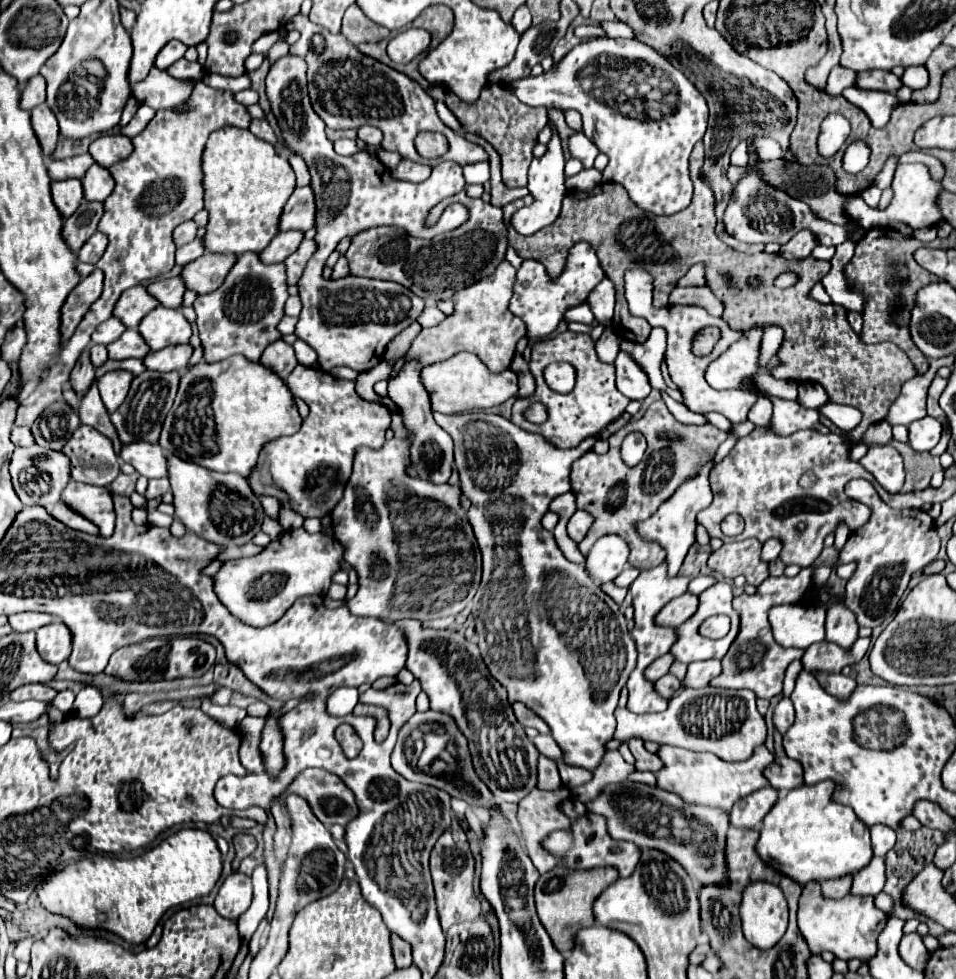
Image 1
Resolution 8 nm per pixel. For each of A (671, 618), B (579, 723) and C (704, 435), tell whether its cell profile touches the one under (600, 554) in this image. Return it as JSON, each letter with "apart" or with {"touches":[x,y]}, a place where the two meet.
{"A":"apart","B":{"touches":[591,576]},"C":{"touches":[620,538]}}

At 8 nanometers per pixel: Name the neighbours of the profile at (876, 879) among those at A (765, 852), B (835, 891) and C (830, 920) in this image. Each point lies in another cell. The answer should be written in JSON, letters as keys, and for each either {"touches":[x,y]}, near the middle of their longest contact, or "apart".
{"A":{"touches":[863,866]},"B":{"touches":[850,885]},"C":{"touches":[860,895]}}

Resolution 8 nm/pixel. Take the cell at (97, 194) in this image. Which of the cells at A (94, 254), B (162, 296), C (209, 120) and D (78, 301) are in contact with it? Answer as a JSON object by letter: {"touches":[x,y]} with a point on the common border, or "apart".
{"A":"apart","B":"apart","C":{"touches":[113,186]},"D":"apart"}

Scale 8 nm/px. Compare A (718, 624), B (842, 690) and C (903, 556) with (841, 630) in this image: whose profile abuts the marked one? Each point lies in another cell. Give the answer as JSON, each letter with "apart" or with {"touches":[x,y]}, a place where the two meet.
{"A":"apart","B":"apart","C":{"touches":[853,613]}}

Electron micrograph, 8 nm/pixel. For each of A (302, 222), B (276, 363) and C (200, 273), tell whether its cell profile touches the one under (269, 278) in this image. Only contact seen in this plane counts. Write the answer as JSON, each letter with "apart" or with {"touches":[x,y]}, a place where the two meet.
{"A":"apart","B":{"touches":[267,346]},"C":{"touches":[223,282]}}

